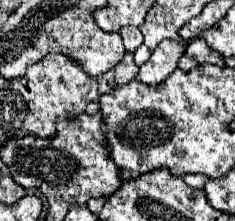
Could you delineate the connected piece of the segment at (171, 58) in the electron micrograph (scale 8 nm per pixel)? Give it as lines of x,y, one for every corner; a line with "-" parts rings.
163,41
153,51
151,59
139,67
137,79
147,85
159,85
177,67
179,57
185,53
189,41

